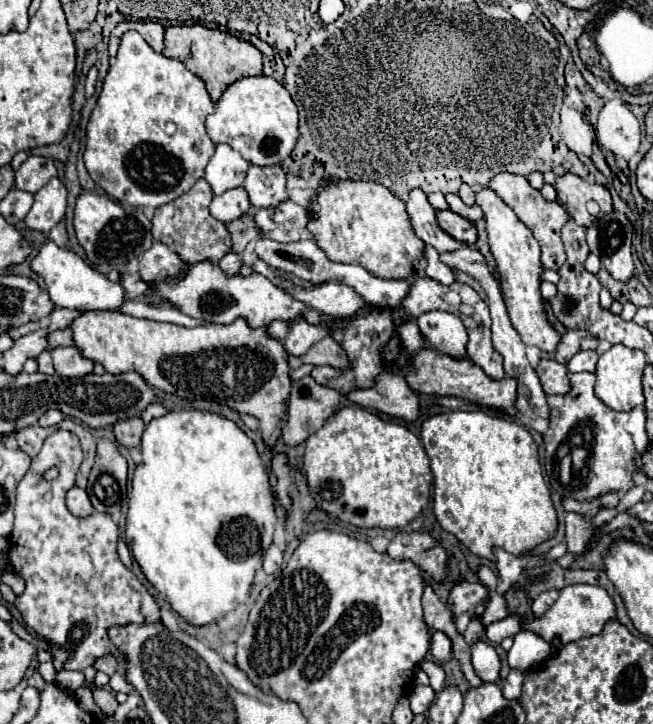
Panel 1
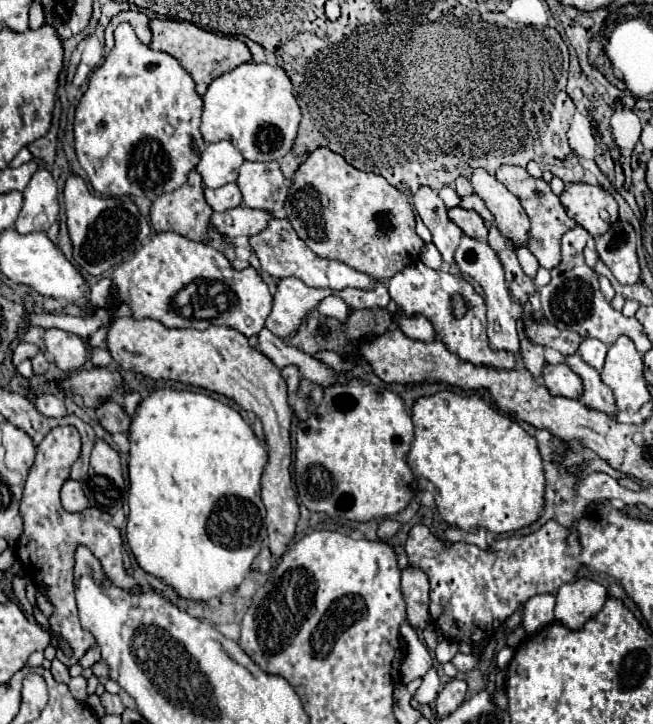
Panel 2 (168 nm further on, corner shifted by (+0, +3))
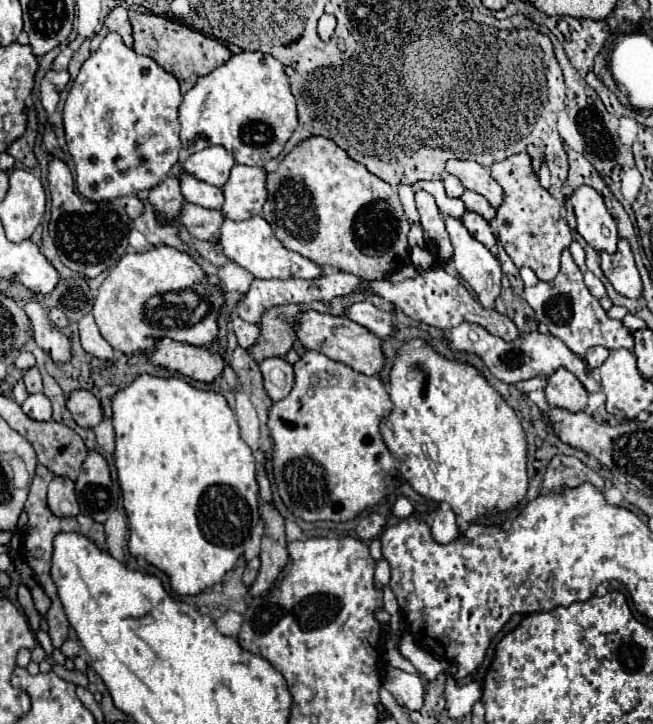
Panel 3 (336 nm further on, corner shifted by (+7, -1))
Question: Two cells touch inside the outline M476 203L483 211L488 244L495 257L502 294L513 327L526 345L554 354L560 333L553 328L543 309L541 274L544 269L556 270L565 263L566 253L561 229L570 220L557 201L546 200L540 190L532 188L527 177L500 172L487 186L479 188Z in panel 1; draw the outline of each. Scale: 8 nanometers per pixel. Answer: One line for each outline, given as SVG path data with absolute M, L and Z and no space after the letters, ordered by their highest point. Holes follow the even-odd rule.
M500 172L490 180L489 187L502 198L503 202L511 206L517 217L523 224L533 231L533 237L539 242L541 256L540 262L544 269L556 270L565 263L566 253L561 238L561 229L570 220L570 216L565 208L557 201L546 200L541 195L540 190L532 188L527 177L511 174L510 172Z
M488 185L477 190L476 203L483 211L488 244L497 263L502 294L513 327L524 344L554 354L559 344L560 333L549 323L543 309L540 284L542 284L541 274L544 268L540 262L539 242L533 237L533 231L519 220L513 208L503 202Z

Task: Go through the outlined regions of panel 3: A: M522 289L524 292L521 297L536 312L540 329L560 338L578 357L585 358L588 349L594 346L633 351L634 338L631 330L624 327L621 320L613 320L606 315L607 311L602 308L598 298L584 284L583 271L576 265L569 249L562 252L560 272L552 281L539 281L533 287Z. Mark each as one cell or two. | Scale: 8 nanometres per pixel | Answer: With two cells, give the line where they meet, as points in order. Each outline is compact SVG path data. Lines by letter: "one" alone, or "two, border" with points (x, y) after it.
A: one

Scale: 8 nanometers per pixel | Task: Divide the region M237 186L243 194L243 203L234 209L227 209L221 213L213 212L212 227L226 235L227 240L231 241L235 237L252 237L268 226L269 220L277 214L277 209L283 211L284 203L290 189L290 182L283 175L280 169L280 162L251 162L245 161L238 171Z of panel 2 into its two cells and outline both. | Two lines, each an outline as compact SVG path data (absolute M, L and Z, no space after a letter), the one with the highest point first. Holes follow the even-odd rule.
M245 161L238 171L237 186L243 194L245 207L270 211L283 211L290 182L280 169L280 162Z
M239 205L234 209L227 209L221 213L213 212L212 227L226 235L227 240L231 241L235 237L252 237L268 226L269 220L274 216L270 211L253 209Z

